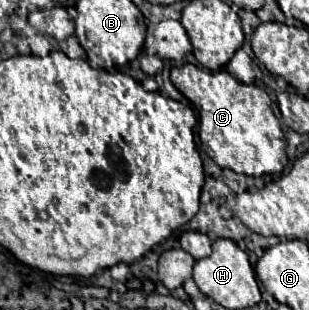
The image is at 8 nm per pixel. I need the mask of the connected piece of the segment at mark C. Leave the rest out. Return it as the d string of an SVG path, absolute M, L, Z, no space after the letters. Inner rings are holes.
M195 64L173 68L171 82L197 108L199 138L215 164L253 178L263 174L281 174L287 164L287 140L271 110L271 98L263 88L255 84L247 86L227 72L201 70Z

